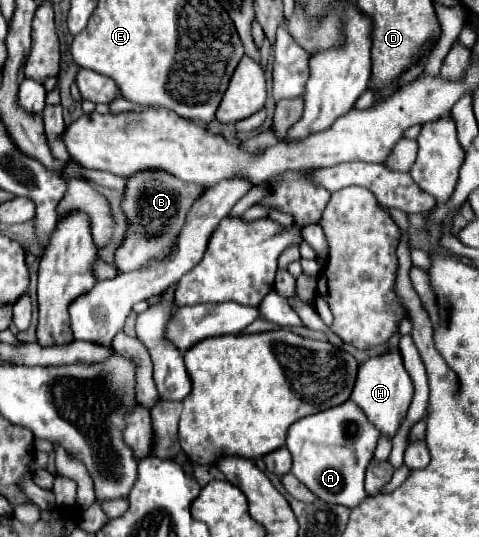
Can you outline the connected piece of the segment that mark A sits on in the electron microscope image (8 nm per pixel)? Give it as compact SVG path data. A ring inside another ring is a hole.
M351 399L339 407L303 417L287 433L287 449L293 455L291 473L319 499L353 509L367 497L363 489L365 469L375 453L379 435L375 425L367 421L365 413Z

